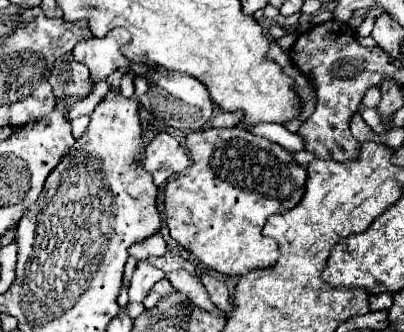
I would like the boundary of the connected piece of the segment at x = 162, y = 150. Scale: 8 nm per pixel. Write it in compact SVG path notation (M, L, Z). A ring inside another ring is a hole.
M162 132L146 146L144 162L146 162L146 170L154 174L154 182L158 186L164 186L186 170L188 156L176 138Z

